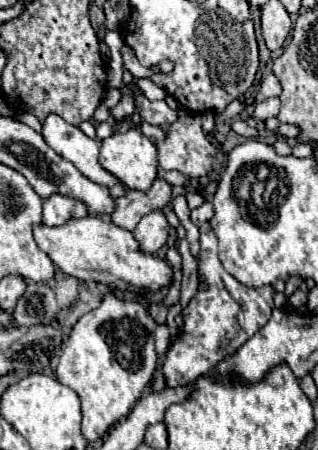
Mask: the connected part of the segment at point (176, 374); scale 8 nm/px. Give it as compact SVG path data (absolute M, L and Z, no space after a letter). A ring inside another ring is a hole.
M205 223L201 231L201 251L199 251L199 275L207 281L207 291L197 291L183 311L185 327L179 337L171 343L169 351L163 357L161 373L167 387L177 387L197 377L205 375L211 367L223 361L227 355L233 355L249 337L253 337L269 319L273 311L273 287L245 287L237 283L221 265L217 257L217 237L213 229ZM241 313L241 323L239 323Z

